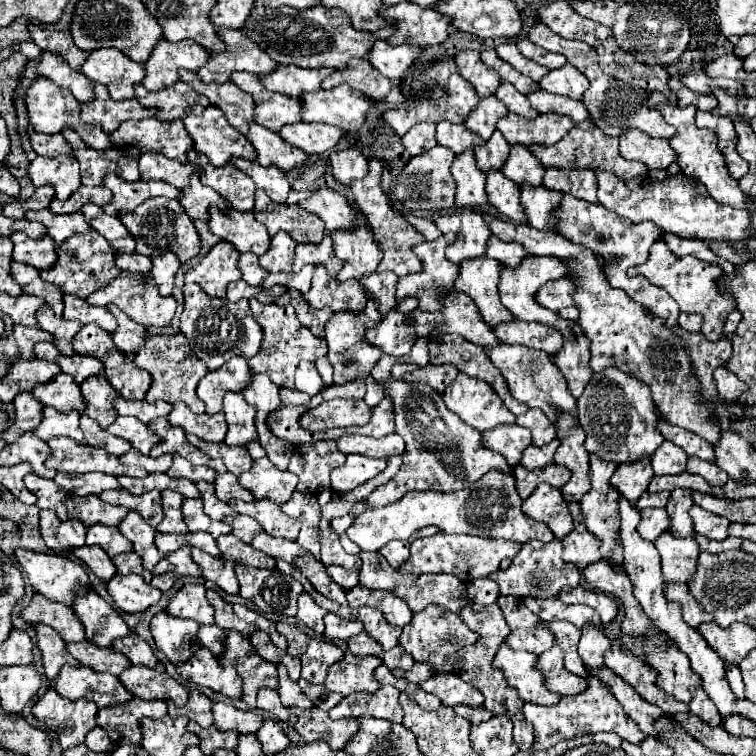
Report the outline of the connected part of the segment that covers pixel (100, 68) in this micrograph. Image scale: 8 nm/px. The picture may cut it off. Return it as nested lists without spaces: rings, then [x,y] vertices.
[[[97,49],[87,53],[81,73],[91,81],[103,83],[111,99],[131,99],[133,85],[143,79],[145,67],[127,59],[117,49]]]

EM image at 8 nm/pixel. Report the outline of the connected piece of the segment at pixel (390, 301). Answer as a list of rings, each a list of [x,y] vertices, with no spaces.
[[[373,271],[361,279],[367,287],[369,297],[379,301],[379,311],[385,315],[391,307],[395,307],[395,283],[397,275],[393,271]]]

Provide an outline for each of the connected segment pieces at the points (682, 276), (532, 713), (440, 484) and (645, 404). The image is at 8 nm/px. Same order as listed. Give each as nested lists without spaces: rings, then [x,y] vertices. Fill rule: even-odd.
[[[659,239],[651,245],[647,263],[639,265],[635,269],[637,269],[637,275],[645,277],[647,281],[651,281],[657,287],[663,287],[679,303],[681,311],[701,313],[705,317],[701,331],[703,331],[703,335],[707,335],[707,339],[711,339],[711,341],[725,339],[725,335],[723,335],[725,319],[737,305],[735,305],[735,299],[731,297],[731,291],[727,291],[719,285],[719,279],[723,279],[723,269],[717,263],[707,263],[707,261],[695,259],[691,255],[675,257],[669,251],[669,247],[665,245],[665,241]]]
[[[587,674],[588,688],[585,693],[579,693],[575,697],[561,697],[557,705],[537,705],[525,702],[523,705],[523,715],[529,723],[535,727],[535,743],[531,751],[547,751],[549,747],[557,745],[563,739],[573,739],[589,733],[599,733],[599,731],[613,731],[621,739],[637,745],[643,743],[647,735],[643,735],[637,727],[635,721],[631,721],[625,713],[619,701],[611,695],[611,689],[598,677]]]
[[[387,379],[387,381],[379,381],[379,387],[393,401],[395,425],[397,425],[397,433],[405,439],[405,453],[403,453],[403,463],[401,463],[399,473],[391,481],[387,481],[383,487],[377,487],[367,499],[363,499],[359,503],[359,507],[365,507],[365,505],[367,507],[383,507],[383,505],[395,503],[407,491],[445,491],[445,493],[459,491],[459,489],[469,487],[471,483],[479,481],[489,469],[501,469],[501,471],[511,473],[511,467],[507,467],[507,461],[501,455],[495,455],[493,451],[487,451],[481,445],[481,433],[475,431],[473,427],[469,427],[467,423],[463,423],[459,419],[459,415],[451,413],[445,407],[443,397],[435,389],[431,389],[429,385]]]
[[[607,367],[595,373],[587,383],[579,403],[579,423],[587,435],[585,449],[589,453],[603,455],[615,463],[643,459],[665,441],[657,429],[657,415],[651,399],[651,391],[633,375],[627,375],[615,367]]]

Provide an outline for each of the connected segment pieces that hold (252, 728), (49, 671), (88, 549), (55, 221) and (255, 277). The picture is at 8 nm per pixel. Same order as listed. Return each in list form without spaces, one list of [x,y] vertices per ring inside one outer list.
[[[213,703],[215,727],[221,731],[237,731],[237,733],[255,733],[263,719],[255,711],[241,711],[227,703]]]
[[[43,623],[35,625],[35,633],[37,633],[37,647],[41,651],[47,679],[55,679],[55,675],[59,673],[59,667],[65,663],[79,665],[79,661],[71,657],[69,651],[65,649],[65,641],[49,625],[43,625]]]
[[[83,545],[83,547],[75,547],[73,555],[77,559],[81,559],[99,579],[109,581],[115,575],[115,565],[111,563],[109,555],[99,547],[99,545]]]
[[[41,209],[41,211],[27,211],[25,213],[27,221],[39,221],[47,227],[49,237],[55,243],[63,243],[67,237],[75,235],[75,233],[83,233],[89,231],[91,227],[87,225],[83,213],[73,213],[73,215],[57,215],[49,209]]]
[[[241,253],[239,255],[239,269],[243,273],[243,281],[247,281],[251,285],[261,285],[261,281],[267,275],[267,271],[263,271],[259,267],[257,255],[251,255],[251,253]]]

